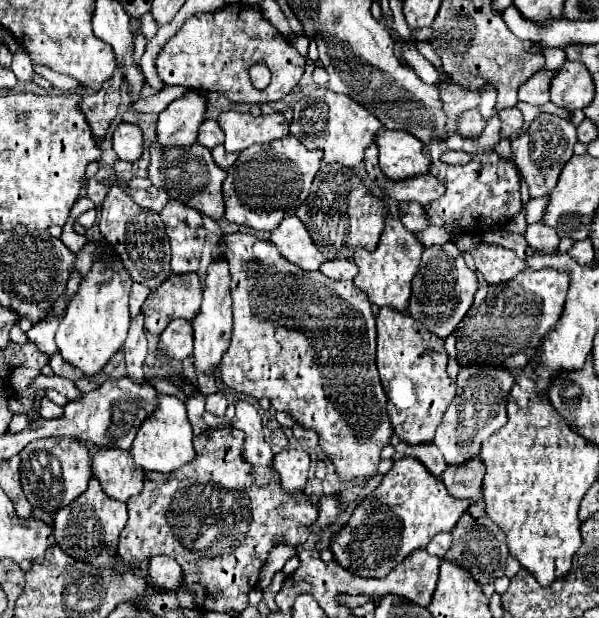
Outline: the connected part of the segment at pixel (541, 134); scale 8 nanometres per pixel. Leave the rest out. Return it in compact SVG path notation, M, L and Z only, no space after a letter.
M541 112L529 126L529 132L523 134L521 138L515 138L511 142L511 150L515 156L515 162L529 186L529 196L537 198L537 196L547 196L555 184L557 178L563 170L563 166L569 162L569 158L573 156L573 146L577 142L577 132L575 126L555 114L547 114Z

